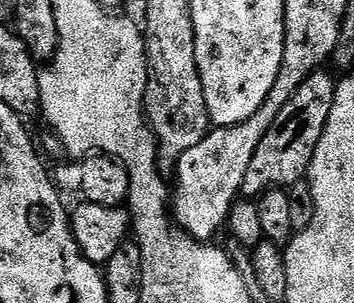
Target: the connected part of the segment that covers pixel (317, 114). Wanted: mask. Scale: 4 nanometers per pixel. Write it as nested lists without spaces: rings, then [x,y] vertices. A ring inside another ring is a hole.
[[[327,71],[309,75],[305,83],[297,89],[297,95],[285,103],[281,115],[269,127],[269,135],[261,139],[261,147],[253,151],[253,159],[249,162],[249,171],[245,171],[242,196],[247,199],[258,199],[268,189],[287,189],[300,184],[306,178],[309,167],[313,163],[313,151],[317,151],[317,143],[321,143],[321,135],[325,131],[325,123],[329,123],[329,111],[333,111],[336,78],[331,78]]]

